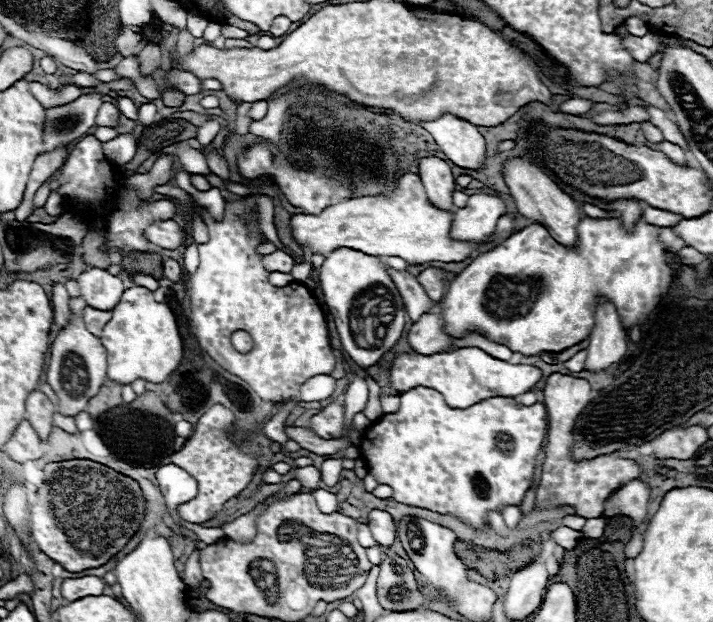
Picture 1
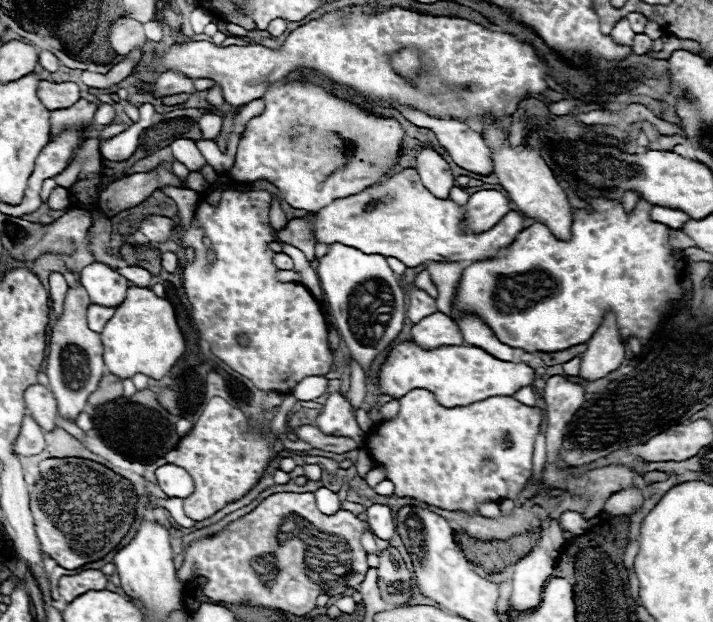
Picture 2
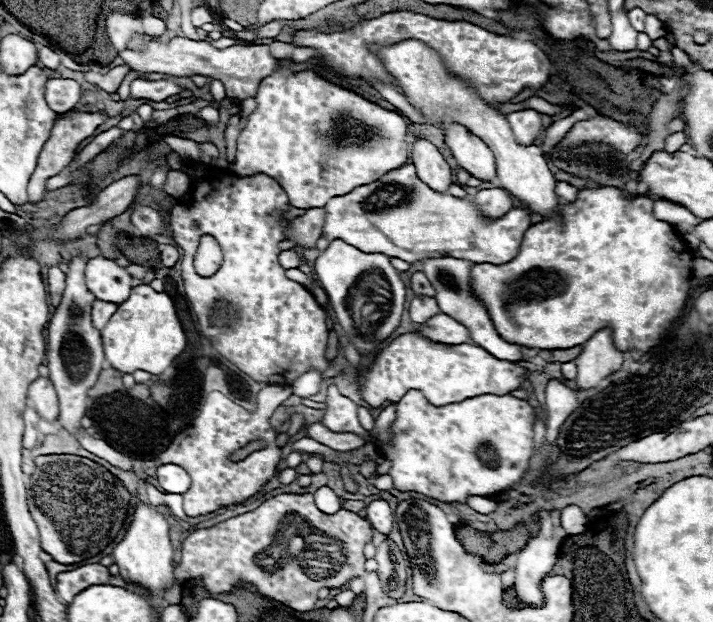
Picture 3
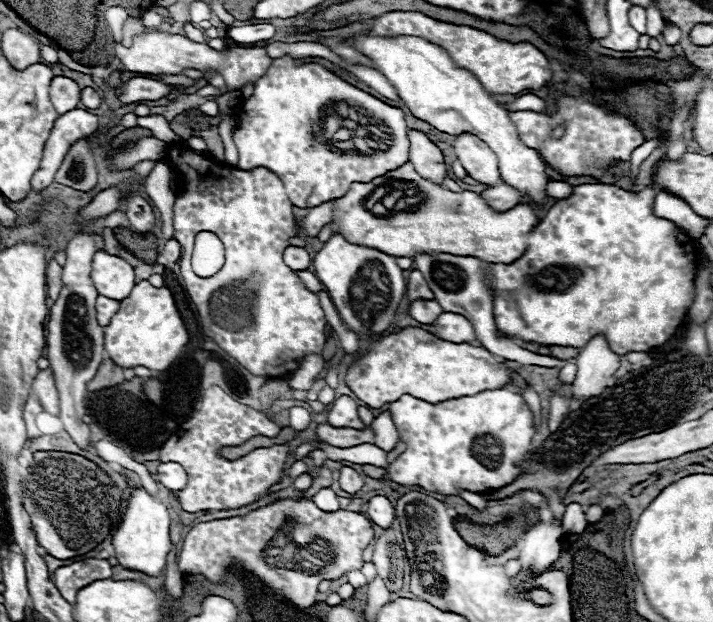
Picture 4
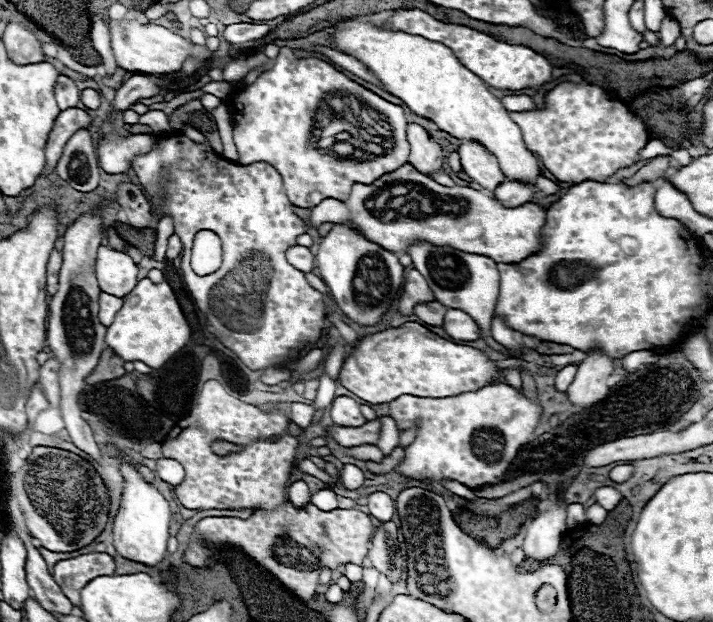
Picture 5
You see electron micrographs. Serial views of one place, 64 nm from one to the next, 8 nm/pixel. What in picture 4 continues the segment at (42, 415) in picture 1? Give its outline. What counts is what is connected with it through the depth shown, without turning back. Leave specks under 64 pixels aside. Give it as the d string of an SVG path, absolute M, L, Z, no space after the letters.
M50 366L46 370L40 370L36 380L32 382L32 392L38 396L46 412L58 414L58 390L56 390L56 382Z

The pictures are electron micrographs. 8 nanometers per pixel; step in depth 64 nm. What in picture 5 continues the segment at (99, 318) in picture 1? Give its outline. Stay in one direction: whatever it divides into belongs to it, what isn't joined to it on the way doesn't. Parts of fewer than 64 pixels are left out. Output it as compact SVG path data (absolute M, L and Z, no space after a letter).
M106 292L100 294L100 312L98 312L98 318L104 326L110 326L116 312L122 308L122 298L118 296L110 296Z

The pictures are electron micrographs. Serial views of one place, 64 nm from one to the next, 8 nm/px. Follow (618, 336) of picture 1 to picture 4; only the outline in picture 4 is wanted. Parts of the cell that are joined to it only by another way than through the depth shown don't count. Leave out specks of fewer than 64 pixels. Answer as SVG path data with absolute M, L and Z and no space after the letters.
M596 336L580 350L576 366L578 374L572 382L572 398L588 400L606 390L606 380L620 366L620 356L608 348L604 336Z

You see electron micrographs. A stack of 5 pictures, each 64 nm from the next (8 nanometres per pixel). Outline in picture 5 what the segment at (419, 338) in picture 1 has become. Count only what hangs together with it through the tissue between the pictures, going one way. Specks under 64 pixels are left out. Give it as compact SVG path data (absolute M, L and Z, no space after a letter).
M450 308L444 316L444 326L442 326L448 336L452 336L454 340L478 340L480 338L480 328L478 324L472 320L472 316L468 316L462 310L454 310Z

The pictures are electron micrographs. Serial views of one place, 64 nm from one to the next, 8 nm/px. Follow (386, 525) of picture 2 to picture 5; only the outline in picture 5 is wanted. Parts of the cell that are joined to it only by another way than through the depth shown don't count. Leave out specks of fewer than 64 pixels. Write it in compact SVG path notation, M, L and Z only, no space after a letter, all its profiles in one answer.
M374 492L368 496L368 508L370 514L376 516L380 522L388 522L392 520L396 508L394 508L394 500L386 494L386 492Z

